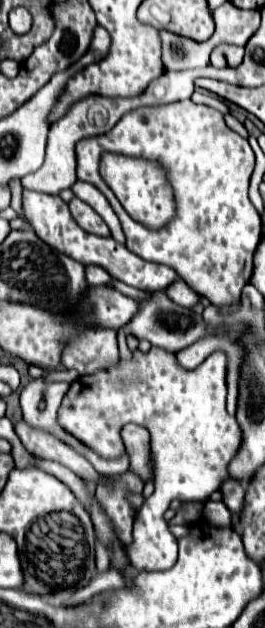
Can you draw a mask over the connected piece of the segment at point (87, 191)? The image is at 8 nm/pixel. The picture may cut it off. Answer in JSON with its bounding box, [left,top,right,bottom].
[72,180,126,244]

